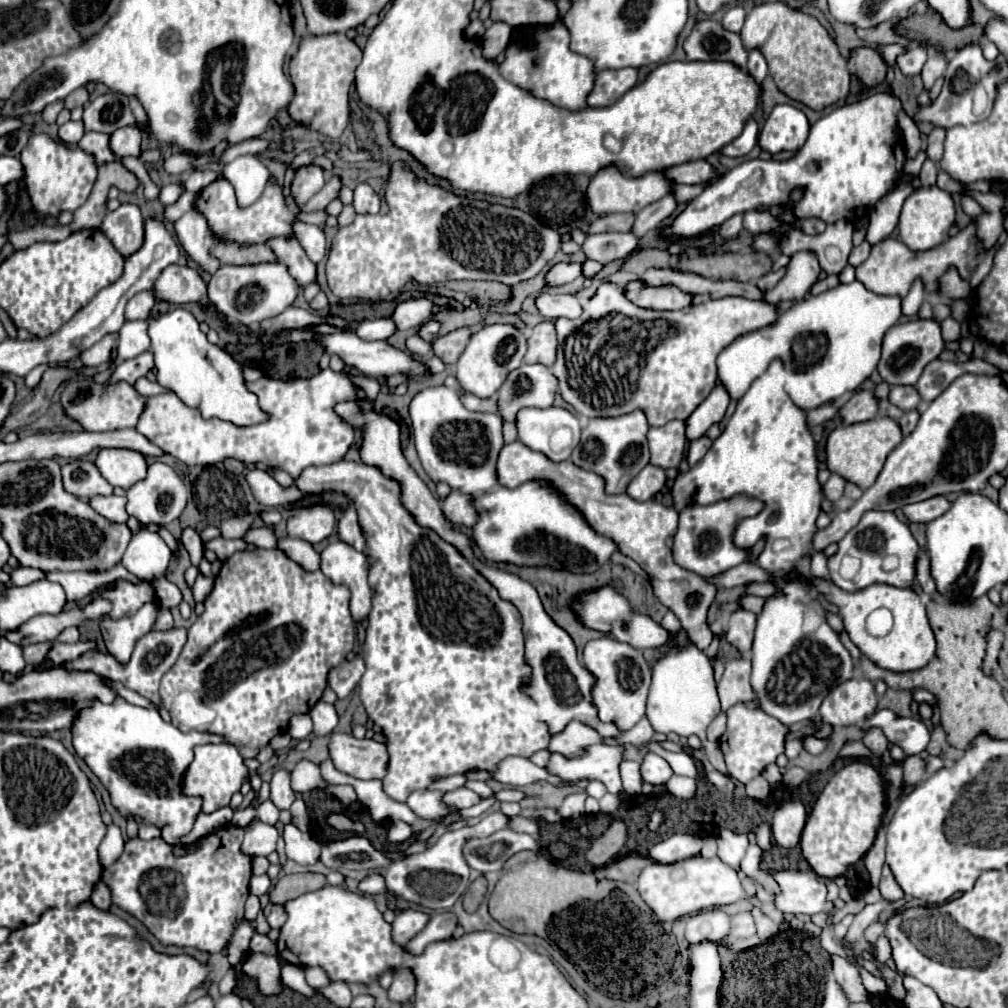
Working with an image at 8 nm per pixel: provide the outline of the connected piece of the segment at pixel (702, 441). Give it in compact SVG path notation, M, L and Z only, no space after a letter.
M698 438L698 440L692 440L692 444L690 444L690 450L688 450L688 464L690 464L690 468L694 468L704 456L706 456L706 452L710 450L710 446L712 446L712 440L710 438Z

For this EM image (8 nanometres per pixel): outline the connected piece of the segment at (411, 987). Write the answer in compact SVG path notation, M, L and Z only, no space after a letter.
M400 968L394 972L394 982L388 990L388 996L390 1000L394 1002L408 1002L412 996L414 996L414 990L416 990L416 976L412 970L408 968Z

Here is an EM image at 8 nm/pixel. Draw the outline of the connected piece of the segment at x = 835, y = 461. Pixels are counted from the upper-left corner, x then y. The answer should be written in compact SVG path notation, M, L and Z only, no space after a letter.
M876 416L872 420L860 422L860 424L850 424L850 426L838 426L832 430L826 442L826 464L830 472L840 474L844 480L860 486L866 490L874 480L878 478L886 456L902 442L902 430L896 420L888 416Z

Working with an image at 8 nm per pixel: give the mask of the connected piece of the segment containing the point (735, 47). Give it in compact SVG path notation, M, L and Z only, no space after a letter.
M714 20L698 22L684 42L684 50L688 60L722 60L742 70L746 68L748 52L742 46L740 34L726 32L722 24Z

